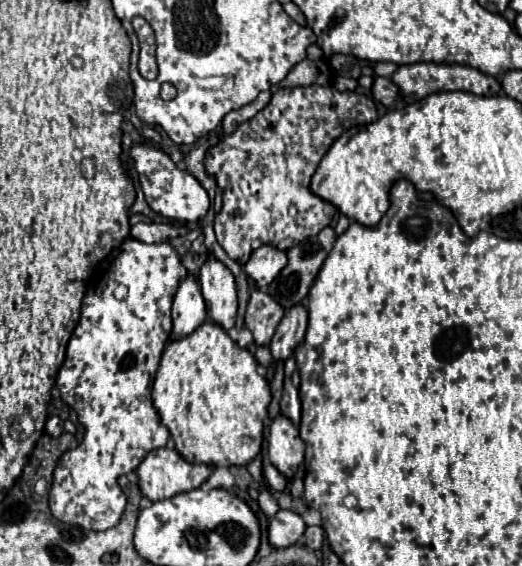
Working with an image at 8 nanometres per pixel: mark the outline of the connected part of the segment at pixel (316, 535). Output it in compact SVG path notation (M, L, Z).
M307 526L305 530L305 544L311 548L311 550L321 550L323 546L323 528L321 526Z

